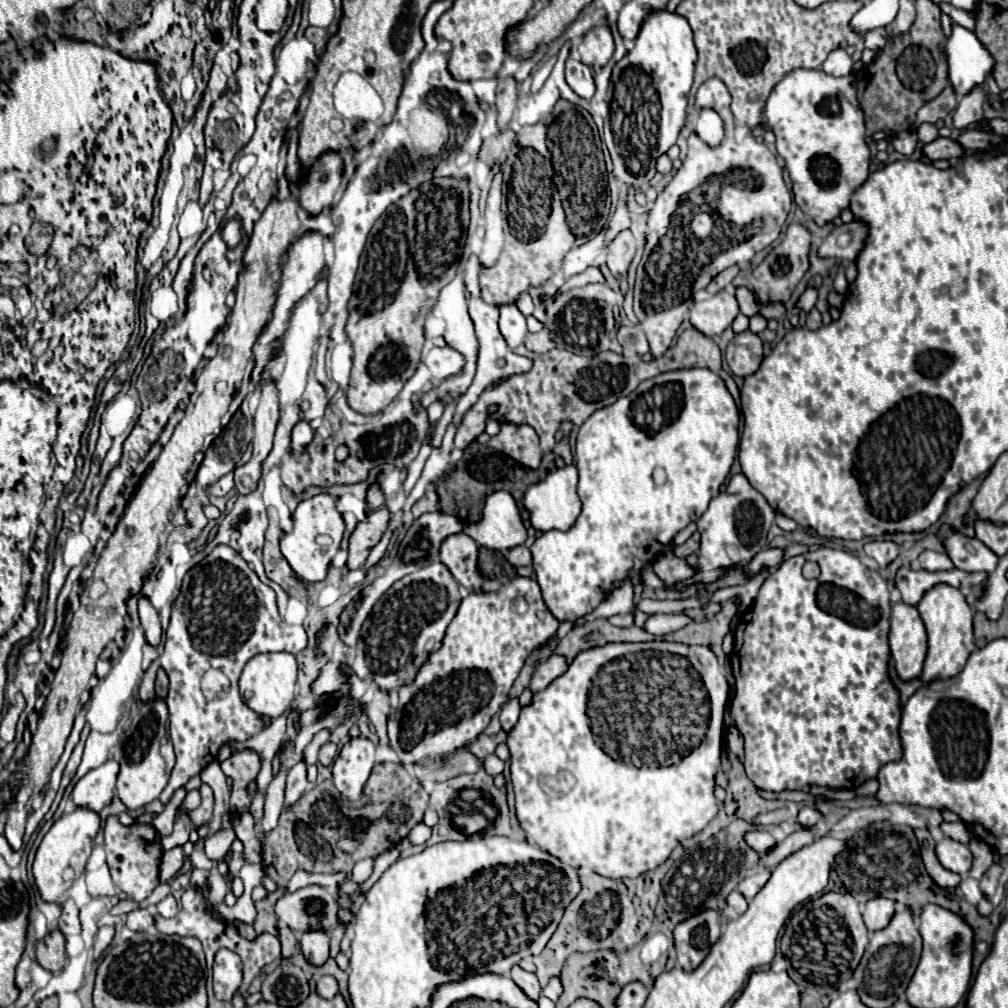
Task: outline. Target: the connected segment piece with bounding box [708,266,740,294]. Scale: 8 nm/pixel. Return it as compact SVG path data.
M730 266L730 268L726 268L724 272L720 272L720 274L710 282L708 290L710 290L712 294L716 294L718 290L726 288L726 286L734 280L734 276L738 276L738 272L740 272L740 268L738 268L738 266Z

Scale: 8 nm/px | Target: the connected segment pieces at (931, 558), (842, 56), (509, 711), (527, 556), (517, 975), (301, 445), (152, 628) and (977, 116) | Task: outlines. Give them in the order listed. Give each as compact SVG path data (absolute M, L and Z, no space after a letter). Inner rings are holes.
M930 550L922 552L922 554L920 554L920 558L918 558L918 562L920 562L920 568L922 568L922 570L928 570L928 572L936 572L936 570L950 570L950 568L954 566L954 564L952 564L952 560L950 560L946 554L930 552Z
M838 48L824 60L822 70L830 76L848 76L852 72L852 58L846 54L846 50Z
M508 700L502 710L500 710L500 722L502 722L502 730L504 732L510 732L514 726L516 726L516 720L518 720L518 714L520 714L520 704L518 700Z
M516 546L516 548L508 550L506 558L508 558L510 564L516 566L516 568L520 568L520 566L530 566L530 564L532 564L532 554L530 554L530 550L528 550L526 546Z
M514 966L512 968L512 980L516 982L516 986L534 1002L538 1002L540 998L540 984L538 984L538 978L530 972L524 972L520 966Z
M300 420L292 430L292 446L298 450L304 450L312 438L314 438L314 430L306 420Z
M140 598L138 612L140 612L140 624L142 624L142 630L144 630L144 636L146 636L148 644L150 646L158 646L160 644L160 636L162 636L162 628L160 628L160 618L158 618L156 610L152 608L150 600Z
M974 88L968 96L964 96L960 100L960 104L956 106L954 112L954 128L964 130L970 124L976 124L982 120L982 104L984 104L984 90L982 88Z

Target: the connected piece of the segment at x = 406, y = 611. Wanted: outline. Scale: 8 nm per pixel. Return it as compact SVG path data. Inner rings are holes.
M434 562L400 578L376 602L368 622L362 626L358 654L352 664L354 672L360 676L370 674L382 690L412 682L428 654L440 648L444 632L458 612L460 600L458 582L442 562Z

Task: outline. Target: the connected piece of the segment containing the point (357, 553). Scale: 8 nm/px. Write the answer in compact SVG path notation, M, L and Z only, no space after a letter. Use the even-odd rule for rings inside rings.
M378 486L370 488L368 504L370 504L372 514L364 522L360 522L350 536L348 564L346 564L348 570L358 570L366 562L370 550L380 542L380 538L390 522L390 512L384 506L384 496L378 490Z

